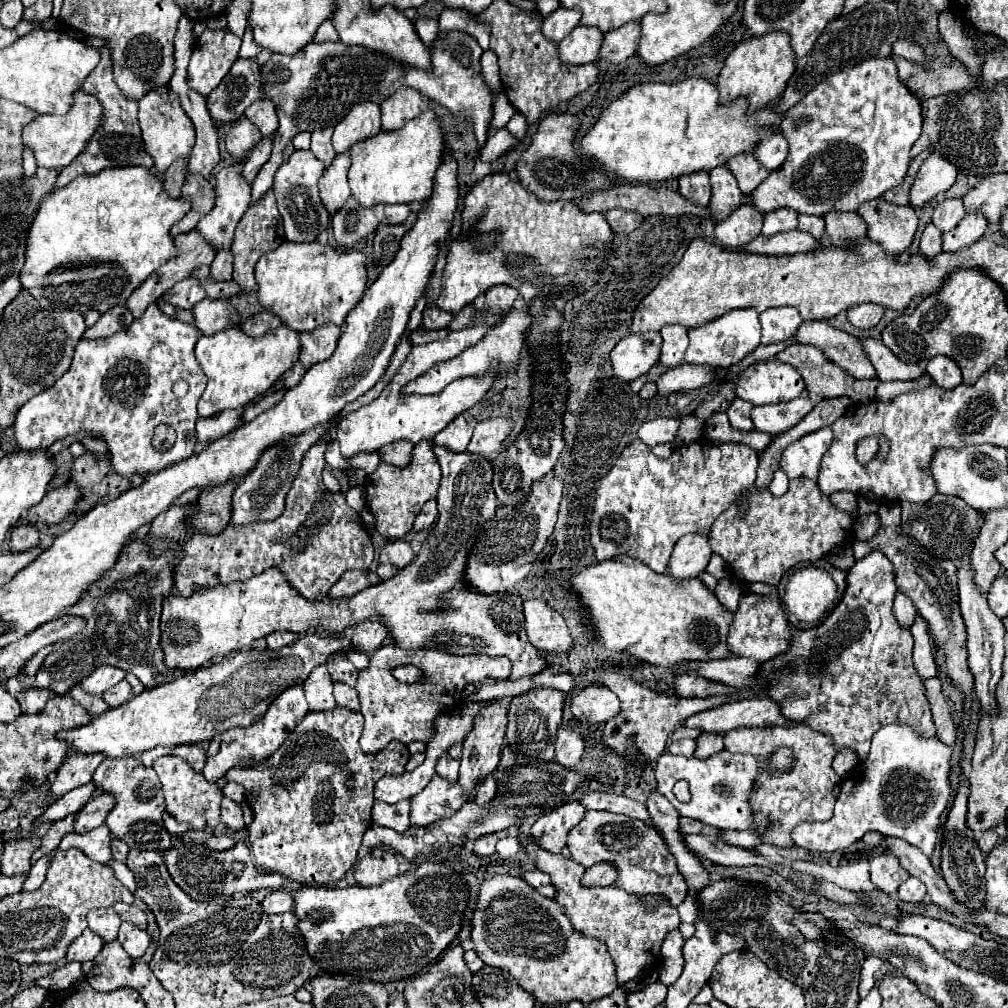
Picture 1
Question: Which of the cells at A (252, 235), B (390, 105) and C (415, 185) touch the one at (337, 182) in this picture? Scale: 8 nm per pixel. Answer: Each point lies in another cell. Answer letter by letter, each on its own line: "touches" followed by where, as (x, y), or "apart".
A: apart
B: apart
C: touches (347, 174)

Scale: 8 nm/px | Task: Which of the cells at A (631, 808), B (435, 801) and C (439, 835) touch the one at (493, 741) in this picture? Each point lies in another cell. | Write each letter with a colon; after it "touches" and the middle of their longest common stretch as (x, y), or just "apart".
A: apart
B: touches (463, 789)
C: touches (500, 756)

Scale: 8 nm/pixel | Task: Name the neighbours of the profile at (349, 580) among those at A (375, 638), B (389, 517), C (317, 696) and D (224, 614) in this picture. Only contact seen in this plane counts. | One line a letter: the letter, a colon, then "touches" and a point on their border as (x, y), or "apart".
A: apart
B: apart
C: apart
D: touches (349, 596)

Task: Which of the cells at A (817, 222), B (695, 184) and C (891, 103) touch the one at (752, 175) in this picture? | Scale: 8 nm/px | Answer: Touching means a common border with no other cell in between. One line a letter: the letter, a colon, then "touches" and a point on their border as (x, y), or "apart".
A: apart
B: apart
C: touches (761, 183)

